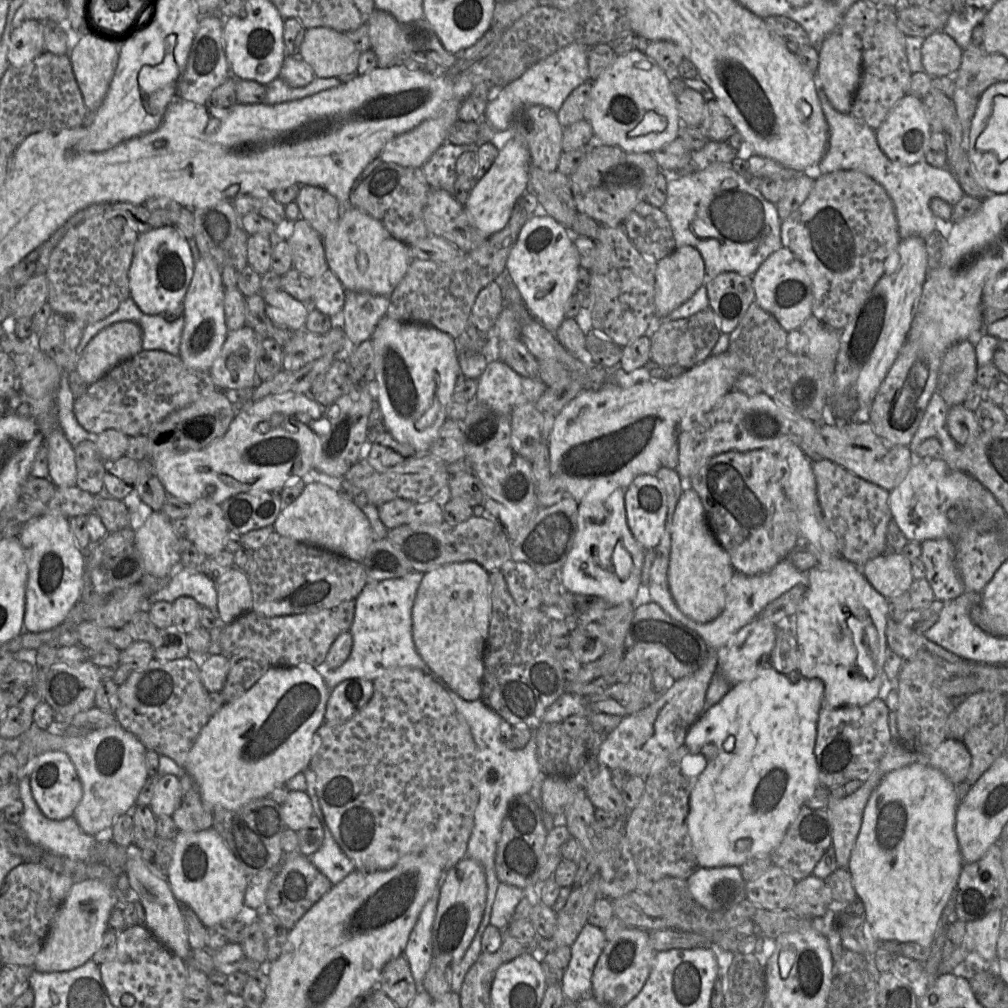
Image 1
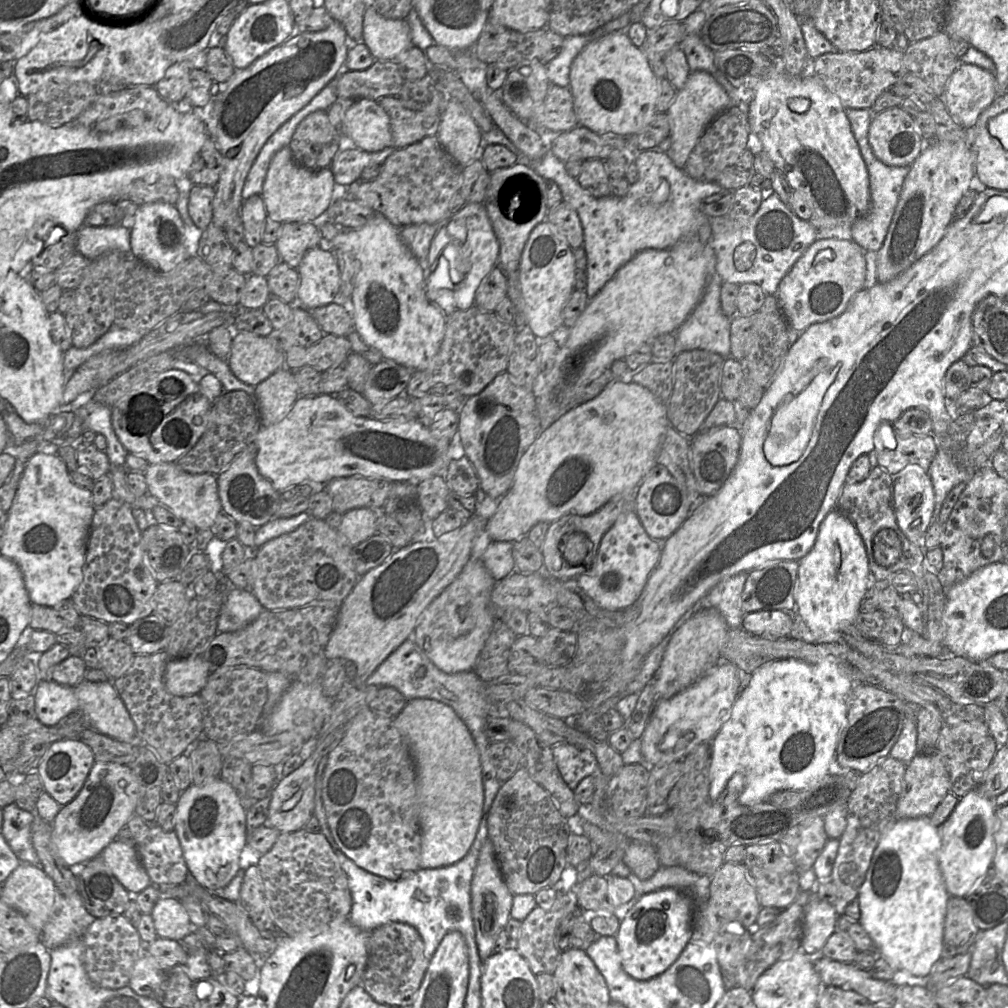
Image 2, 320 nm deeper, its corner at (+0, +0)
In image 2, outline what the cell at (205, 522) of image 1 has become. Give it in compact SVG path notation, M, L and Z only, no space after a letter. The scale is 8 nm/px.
M176 462L150 464L145 471L148 493L168 508L183 523L200 529L213 529L222 512L218 494L217 476L209 473L190 474L182 470Z

